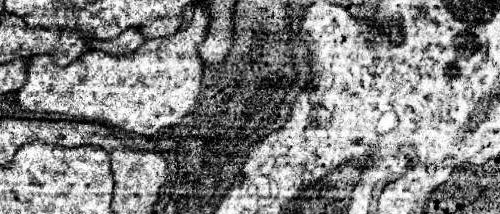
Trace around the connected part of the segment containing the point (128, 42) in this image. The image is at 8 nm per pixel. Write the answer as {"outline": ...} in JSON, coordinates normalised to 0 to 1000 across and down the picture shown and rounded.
{"outline":[[[256,131],[252,150],[244,150],[228,187],[188,187],[184,224],[240,262],[240,252],[264,252],[268,234],[280,224],[284,196],[288,196],[288,168],[280,159],[280,140],[276,131]]]}

